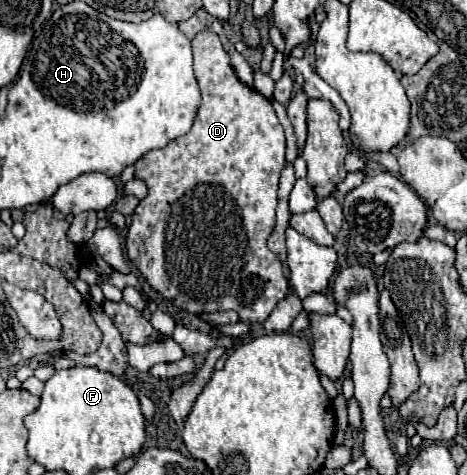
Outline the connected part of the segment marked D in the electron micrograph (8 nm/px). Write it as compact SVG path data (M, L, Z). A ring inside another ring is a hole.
M200 31L192 39L192 51L202 101L190 133L172 139L162 149L148 151L134 163L134 177L146 183L148 195L132 213L126 257L146 283L180 311L202 315L234 309L244 323L264 323L288 289L282 263L266 247L266 237L274 231L276 223L278 179L286 165L284 129L272 103L256 89L238 81L230 67L230 55L216 33Z

